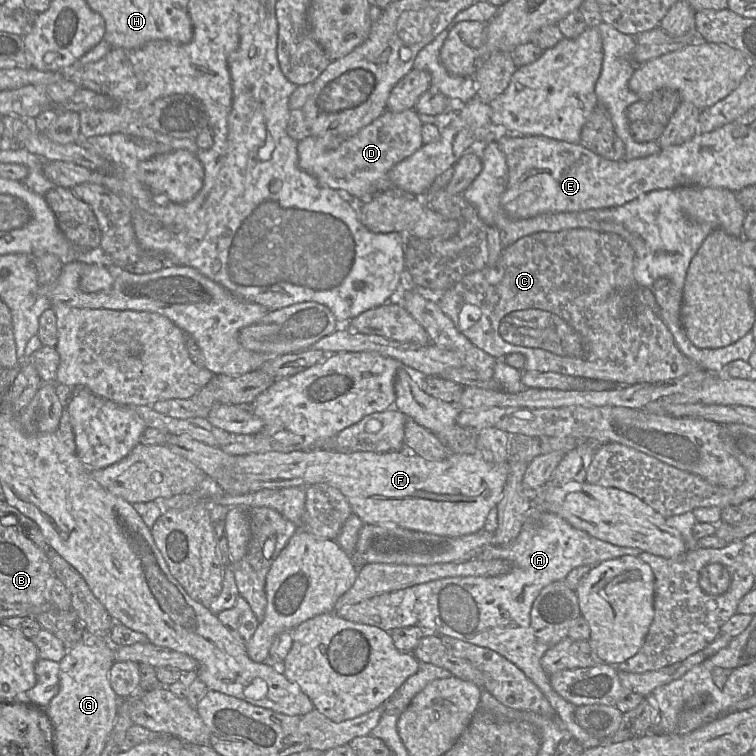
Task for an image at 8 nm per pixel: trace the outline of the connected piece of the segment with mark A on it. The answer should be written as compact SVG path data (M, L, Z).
M530 507L522 528L517 537L505 546L489 544L480 550L473 559L491 560L505 559L513 564L513 568L500 576L453 576L432 580L407 588L387 592L335 610L337 614L348 621L377 626L387 632L395 628L416 626L425 634L450 636L477 646L489 648L515 664L524 674L549 698L552 686L549 677L542 668L541 658L549 646L540 643L531 627L531 608L541 590L548 584L564 580L571 570L588 566L590 568L600 563L630 555L638 557L642 551L638 548L616 546L599 540L588 533L577 530L560 516Z

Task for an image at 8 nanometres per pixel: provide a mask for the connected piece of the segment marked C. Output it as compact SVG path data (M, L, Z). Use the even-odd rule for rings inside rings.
M576 228L559 232L539 232L524 238L507 248L503 248L498 262L481 271L463 277L450 289L437 295L436 302L458 329L475 346L487 352L496 359L506 357L511 353L520 353L525 357L523 371L556 372L565 375L581 377L583 379L610 378L619 382L659 382L682 377L694 373L701 367L686 357L677 347L674 338L659 315L651 288L640 286L634 277L635 253L630 244L622 237L591 229Z

